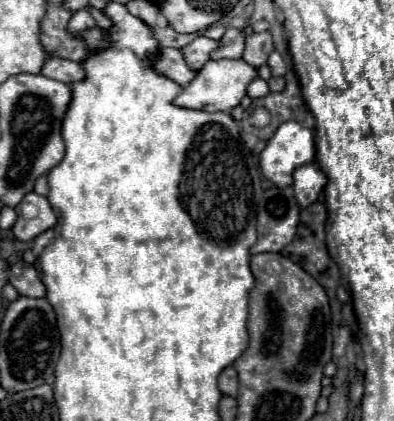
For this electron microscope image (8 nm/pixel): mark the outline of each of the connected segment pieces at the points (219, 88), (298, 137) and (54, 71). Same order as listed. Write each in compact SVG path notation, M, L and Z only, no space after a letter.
M219 59L207 61L207 65L197 71L195 79L183 87L183 91L173 99L173 105L185 109L203 109L203 111L231 111L247 93L247 85L257 77L257 69L247 65L243 59Z
M285 121L277 127L259 155L259 167L267 181L277 187L291 185L291 173L299 165L313 163L315 145L311 129L297 121Z
M47 57L41 73L45 77L57 79L57 81L63 81L63 83L69 83L69 85L85 79L85 71L83 71L81 63L67 61L67 59L61 59L61 57Z

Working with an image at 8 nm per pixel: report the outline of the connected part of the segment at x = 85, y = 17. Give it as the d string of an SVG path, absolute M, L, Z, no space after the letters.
M75 13L73 19L71 19L71 31L77 33L77 31L83 31L83 29L91 29L95 27L95 21L91 17L91 13Z

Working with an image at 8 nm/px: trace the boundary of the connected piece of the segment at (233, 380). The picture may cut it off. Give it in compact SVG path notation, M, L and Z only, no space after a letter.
M225 367L219 375L219 391L223 395L231 395L235 397L237 395L237 373L235 373L235 367Z

